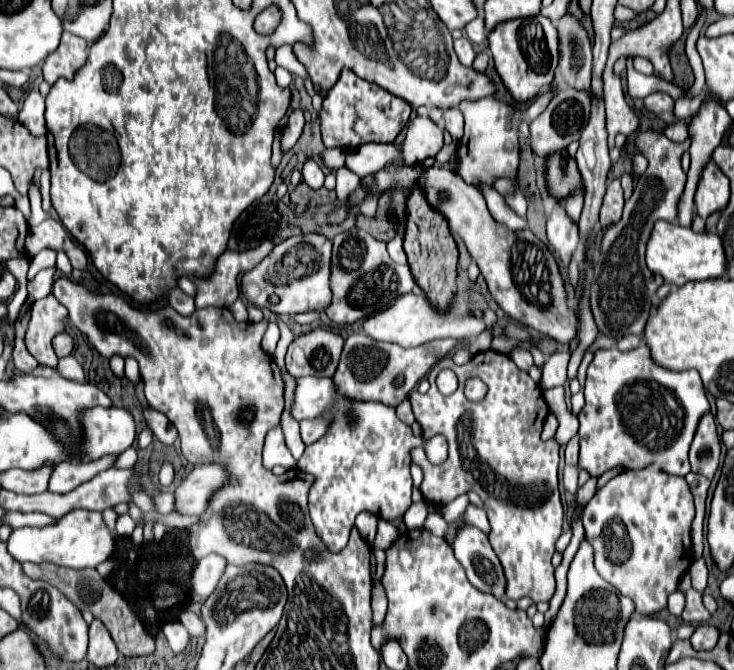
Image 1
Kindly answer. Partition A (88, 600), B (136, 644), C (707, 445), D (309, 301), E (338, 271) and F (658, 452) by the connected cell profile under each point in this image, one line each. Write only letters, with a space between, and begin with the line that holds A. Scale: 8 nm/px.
A B
C
D
E
F

